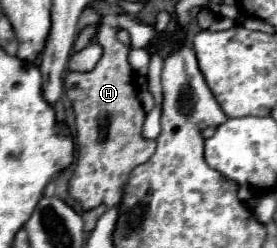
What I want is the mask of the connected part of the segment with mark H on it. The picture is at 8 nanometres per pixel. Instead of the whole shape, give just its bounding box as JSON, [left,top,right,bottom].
[65,26,155,210]

